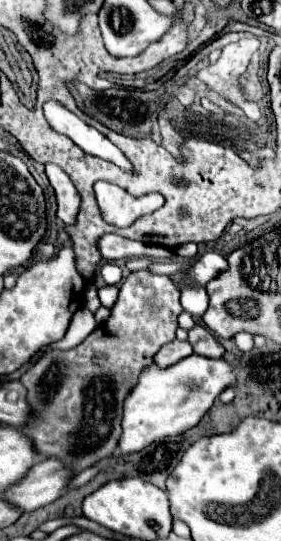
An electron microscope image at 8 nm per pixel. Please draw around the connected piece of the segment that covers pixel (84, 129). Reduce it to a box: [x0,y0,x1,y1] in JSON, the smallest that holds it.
[43,101,134,173]

